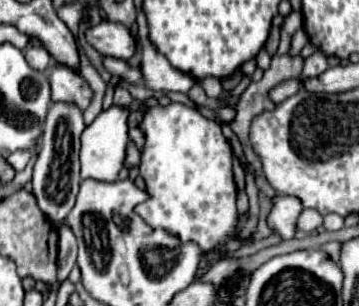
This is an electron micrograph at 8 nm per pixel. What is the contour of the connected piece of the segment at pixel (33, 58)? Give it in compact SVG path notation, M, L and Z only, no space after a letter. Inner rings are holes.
M31 45L31 47L27 47L27 49L25 49L25 59L27 59L29 67L33 67L33 69L37 69L37 71L45 71L45 69L49 67L49 63L51 63L49 53L47 53L41 45Z

